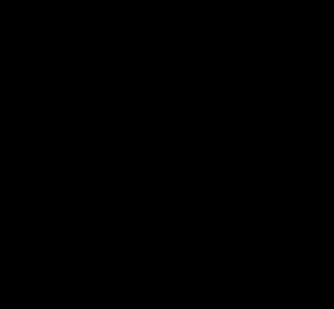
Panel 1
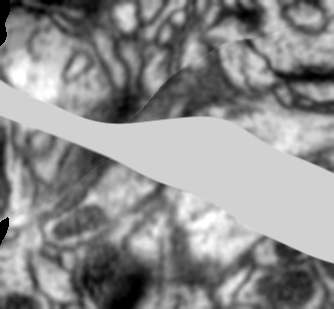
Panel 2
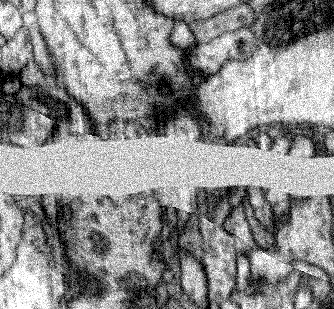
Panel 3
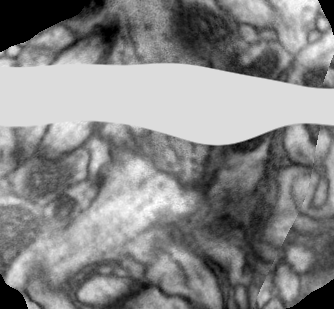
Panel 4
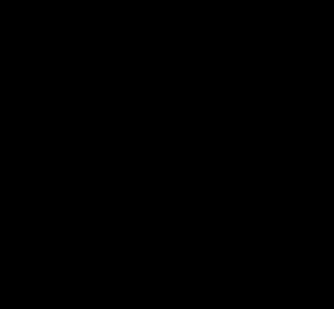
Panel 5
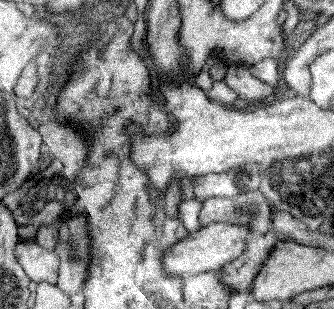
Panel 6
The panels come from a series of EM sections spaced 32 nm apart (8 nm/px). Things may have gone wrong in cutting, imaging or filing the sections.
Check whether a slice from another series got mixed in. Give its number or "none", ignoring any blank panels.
none

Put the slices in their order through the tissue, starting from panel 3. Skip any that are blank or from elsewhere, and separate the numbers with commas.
3, 6, 4, 2

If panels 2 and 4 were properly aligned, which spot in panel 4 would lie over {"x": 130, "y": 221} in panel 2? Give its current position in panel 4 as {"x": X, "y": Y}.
{"x": 215, "y": 161}

